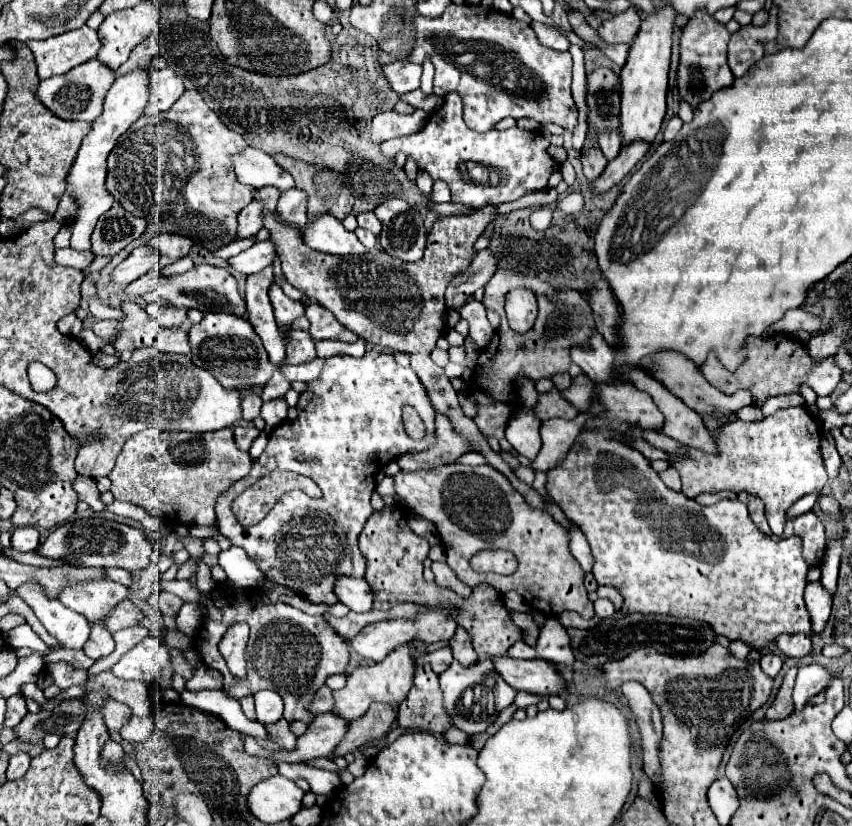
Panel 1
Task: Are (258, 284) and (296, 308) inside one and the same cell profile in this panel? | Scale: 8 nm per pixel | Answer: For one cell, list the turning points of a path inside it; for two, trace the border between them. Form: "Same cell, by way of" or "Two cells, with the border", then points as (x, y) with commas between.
Two cells, with the border (273, 282), (269, 288), (268, 295), (273, 307), (276, 323), (286, 343)

